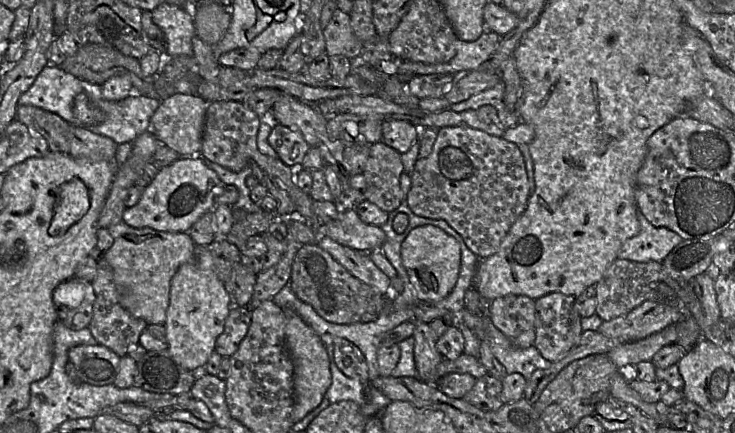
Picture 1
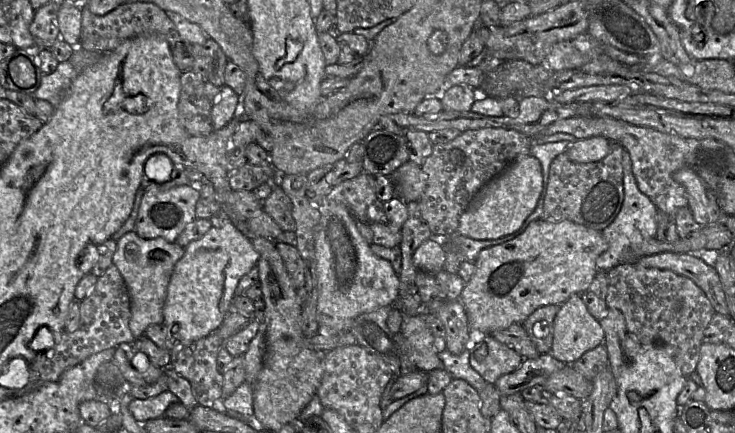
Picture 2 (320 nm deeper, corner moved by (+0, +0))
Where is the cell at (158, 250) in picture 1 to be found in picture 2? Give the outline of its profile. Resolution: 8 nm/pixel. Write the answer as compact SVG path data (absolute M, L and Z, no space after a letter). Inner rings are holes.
M136 231L124 234L116 241L113 265L119 270L130 296L129 328L135 338L144 335L146 328L163 323L163 306L167 287L175 264L183 257L185 248L162 237L141 238Z

